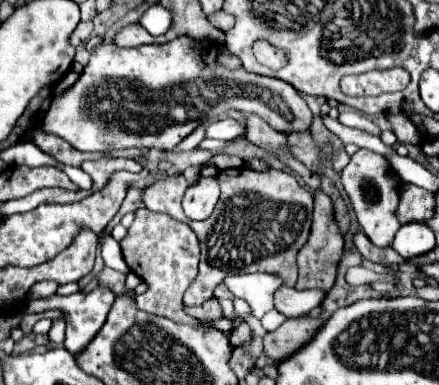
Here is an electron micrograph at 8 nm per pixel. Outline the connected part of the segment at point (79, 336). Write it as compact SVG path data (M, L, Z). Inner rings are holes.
M96 287L92 293L72 293L72 295L50 295L46 299L30 299L22 309L20 313L22 315L30 315L30 313L44 313L48 309L62 309L64 317L66 317L66 341L64 341L64 347L72 353L72 355L78 355L86 349L88 341L92 341L96 337L96 333L102 329L104 321L106 321L106 315L114 303L114 293L106 287Z

